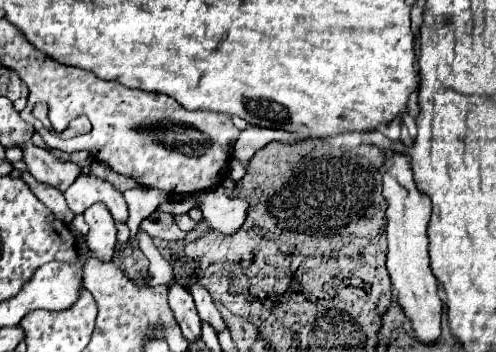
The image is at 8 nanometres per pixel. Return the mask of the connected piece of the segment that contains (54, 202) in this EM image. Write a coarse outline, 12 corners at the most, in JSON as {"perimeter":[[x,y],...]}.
{"perimeter":[[21,175],[37,198],[67,225],[75,214],[62,192]]}

